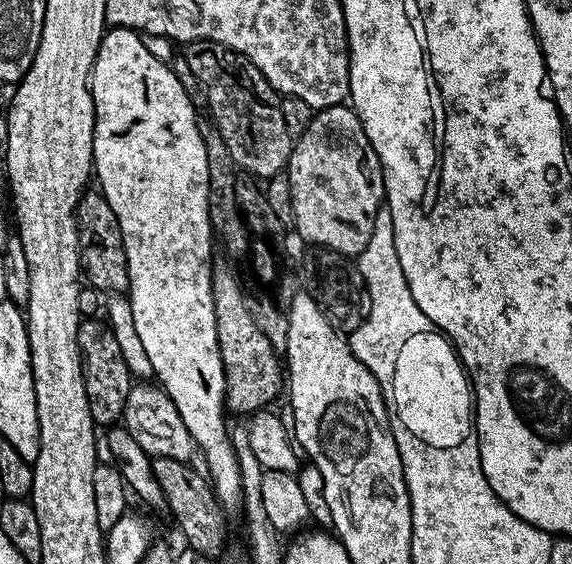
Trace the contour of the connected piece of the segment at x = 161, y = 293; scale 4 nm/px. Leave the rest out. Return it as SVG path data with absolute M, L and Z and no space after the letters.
M124 27L105 30L100 40L92 66L92 100L96 106L94 179L100 182L98 190L110 201L110 209L114 209L114 217L118 217L122 229L128 262L126 298L132 306L131 330L135 342L136 339L140 342L155 382L164 388L170 401L174 401L199 454L204 454L207 478L225 516L239 516L243 505L242 473L229 439L229 428L224 428L224 366L212 296L214 236L208 220L208 166L206 145L196 124L196 110L171 66L158 61L135 30Z

